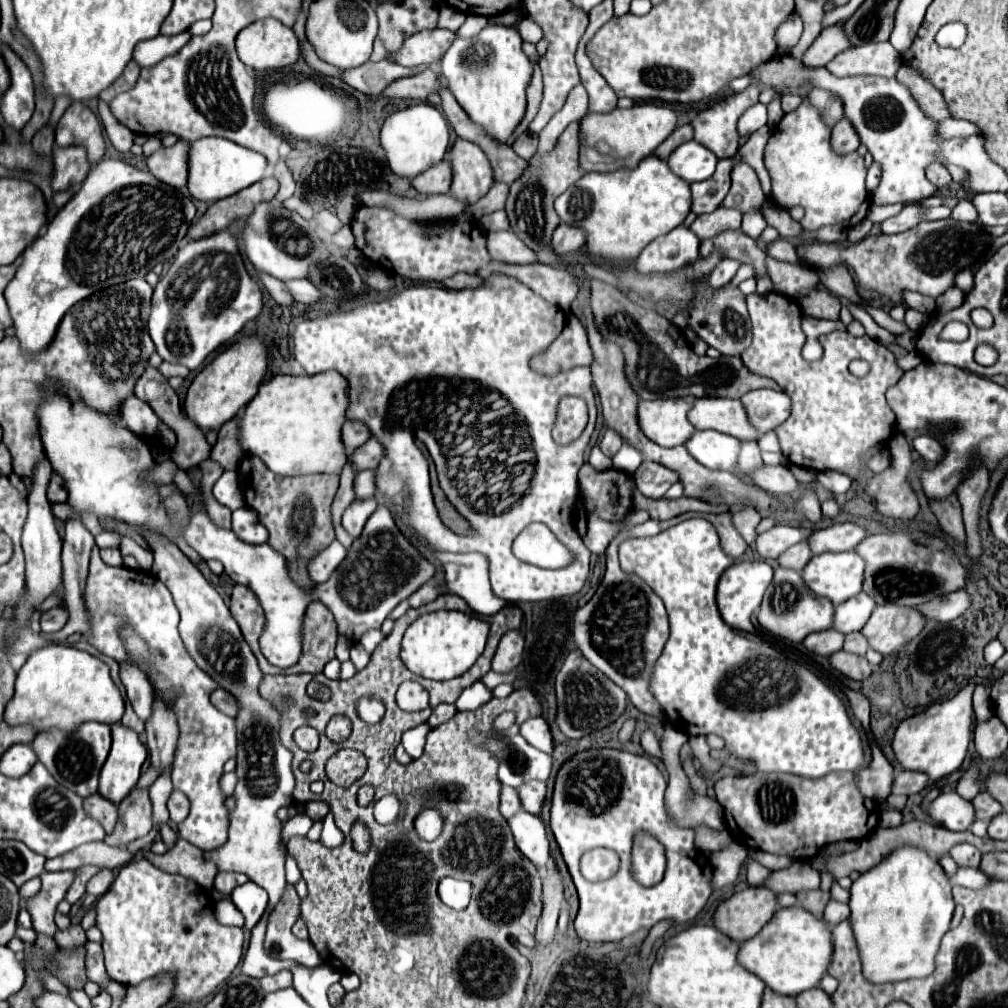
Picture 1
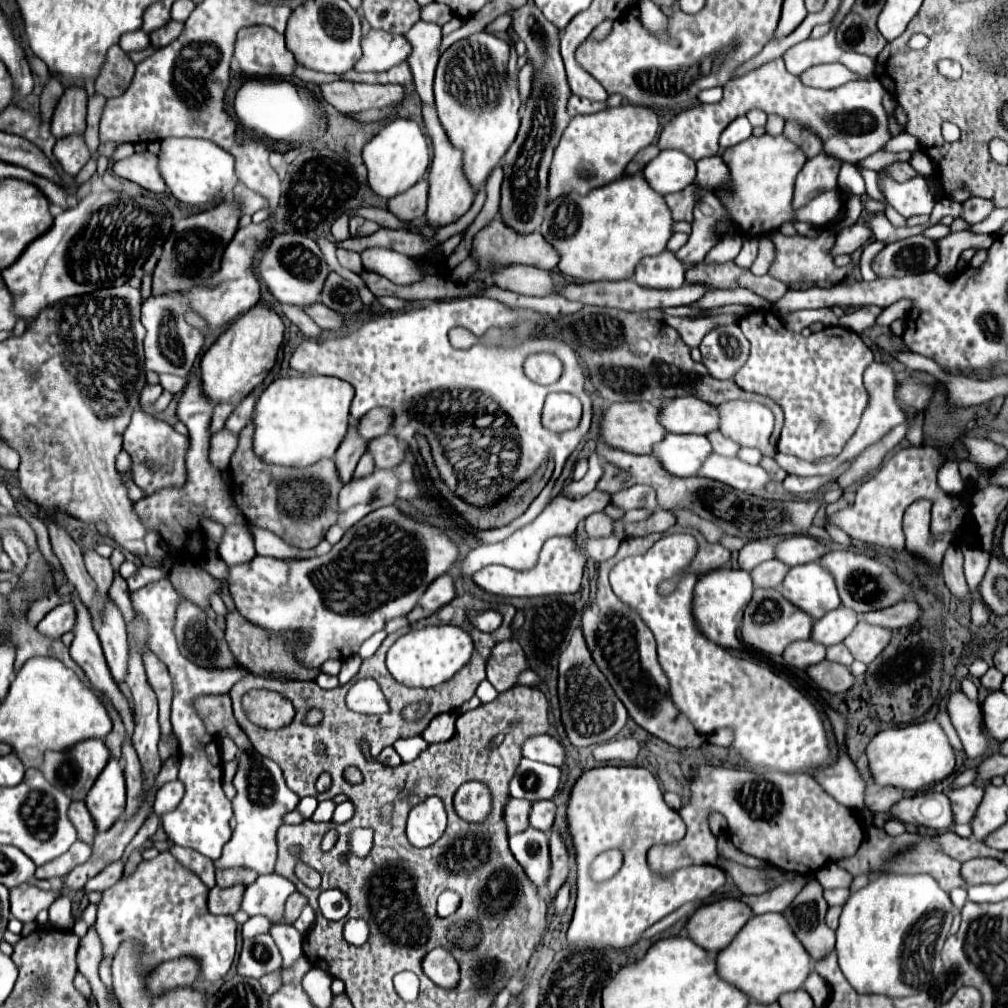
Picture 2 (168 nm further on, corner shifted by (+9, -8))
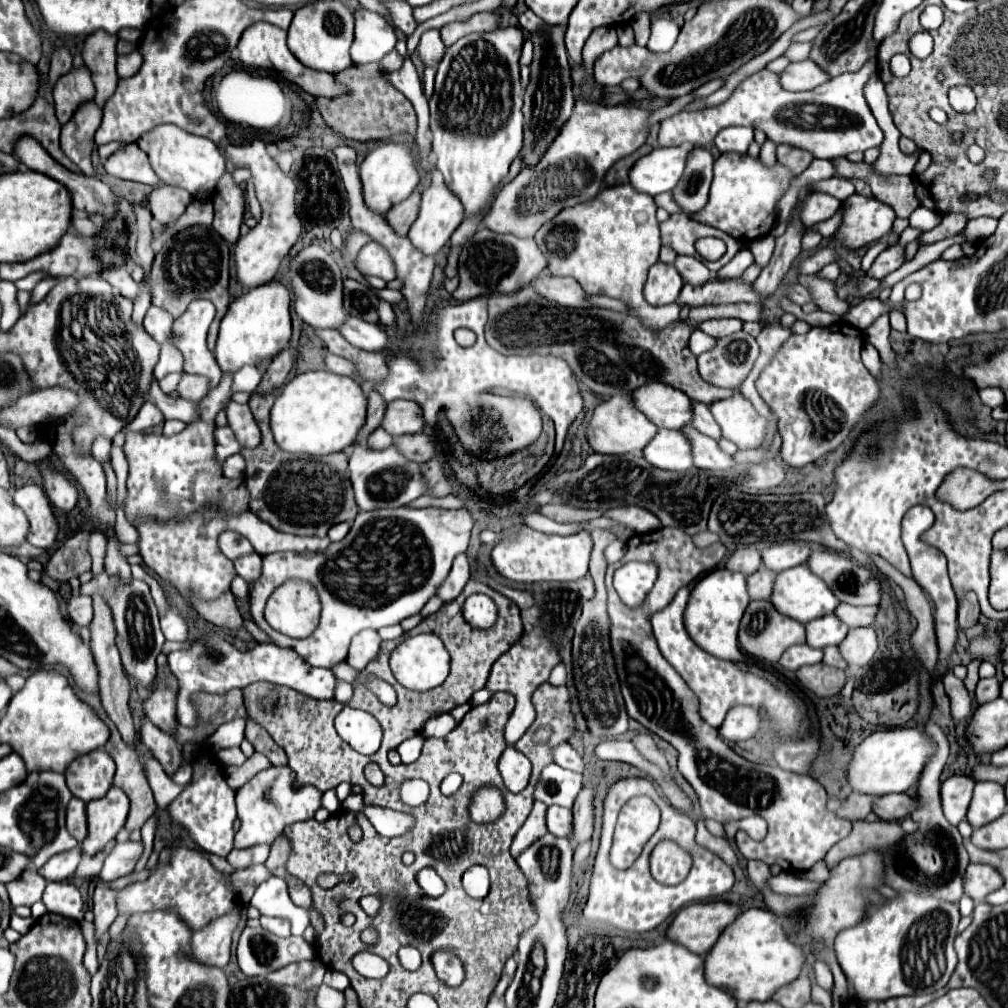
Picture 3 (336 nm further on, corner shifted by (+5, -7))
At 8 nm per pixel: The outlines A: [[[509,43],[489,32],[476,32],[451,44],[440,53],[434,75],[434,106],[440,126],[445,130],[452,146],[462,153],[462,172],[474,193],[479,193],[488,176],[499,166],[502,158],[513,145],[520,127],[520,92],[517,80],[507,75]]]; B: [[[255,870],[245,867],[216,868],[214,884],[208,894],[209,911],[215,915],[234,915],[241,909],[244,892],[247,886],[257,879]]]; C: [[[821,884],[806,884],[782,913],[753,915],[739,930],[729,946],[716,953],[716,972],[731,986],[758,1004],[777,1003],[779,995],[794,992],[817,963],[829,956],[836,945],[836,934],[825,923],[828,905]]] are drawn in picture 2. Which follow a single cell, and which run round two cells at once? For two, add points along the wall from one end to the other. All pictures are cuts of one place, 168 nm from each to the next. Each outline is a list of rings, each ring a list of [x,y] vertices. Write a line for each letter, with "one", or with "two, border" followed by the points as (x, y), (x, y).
A: one
B: two, border (214, 884), (227, 887), (240, 882), (245, 887)
C: two, border (782, 912), (794, 936), (813, 962)

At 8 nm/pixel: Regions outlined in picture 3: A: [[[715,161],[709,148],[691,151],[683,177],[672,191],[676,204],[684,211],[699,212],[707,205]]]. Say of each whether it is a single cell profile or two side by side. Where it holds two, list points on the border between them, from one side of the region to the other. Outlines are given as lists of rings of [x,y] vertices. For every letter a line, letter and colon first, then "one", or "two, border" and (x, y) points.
A: one

